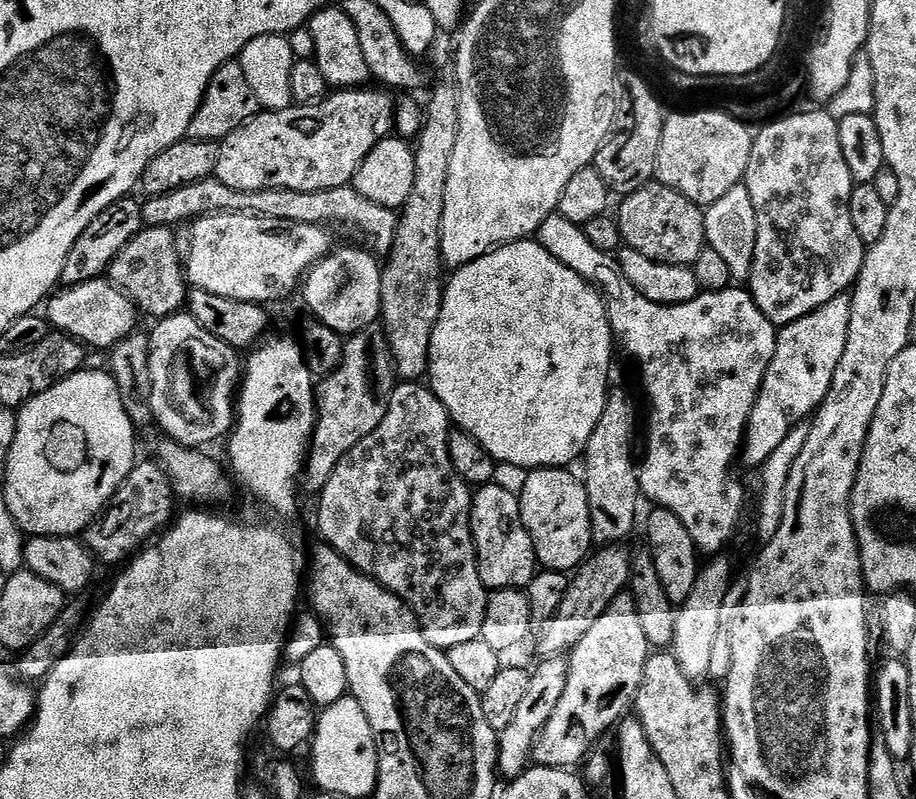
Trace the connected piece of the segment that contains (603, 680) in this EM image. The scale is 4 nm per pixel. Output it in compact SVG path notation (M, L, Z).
M628 594L614 598L606 614L602 614L602 618L598 618L598 622L590 626L582 642L578 642L578 646L572 649L567 657L566 690L562 690L562 698L558 701L558 706L554 706L554 714L550 714L550 722L546 722L546 726L540 732L540 737L536 739L536 747L532 750L532 760L542 768L572 770L583 765L588 753L593 751L597 745L595 744L596 739L603 732L610 731L611 733L627 713L624 711L627 708L629 711L633 707L636 691L644 677L649 655L650 649L646 642L646 634L642 631L642 621L638 618L636 603Z

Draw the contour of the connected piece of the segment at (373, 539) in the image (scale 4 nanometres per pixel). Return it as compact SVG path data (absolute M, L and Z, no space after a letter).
M400 382L392 389L392 397L386 410L386 418L378 422L378 430L374 430L330 474L330 482L318 493L320 500L320 513L316 516L316 524L320 527L319 539L333 548L343 560L347 560L357 572L369 576L371 580L377 580L383 588L395 594L403 604L408 605L416 615L416 622L424 632L426 642L435 648L449 649L460 645L462 642L474 642L480 639L482 634L482 622L486 618L486 606L490 595L489 589L484 587L482 578L478 574L476 565L476 547L472 537L472 497L473 489L454 470L450 462L450 450L448 449L448 434L450 421L446 406L432 393L431 387L420 382Z

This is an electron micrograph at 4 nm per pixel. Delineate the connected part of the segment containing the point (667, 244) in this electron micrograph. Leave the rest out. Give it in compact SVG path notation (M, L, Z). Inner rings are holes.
M659 182L643 184L638 190L627 193L620 204L620 213L615 213L616 225L620 228L621 241L627 247L646 254L659 264L682 264L690 266L702 254L706 246L704 238L705 209L690 202L678 190Z

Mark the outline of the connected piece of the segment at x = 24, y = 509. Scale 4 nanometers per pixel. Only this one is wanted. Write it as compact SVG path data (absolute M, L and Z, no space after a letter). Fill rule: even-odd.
M107 370L76 372L20 405L14 446L8 455L8 468L2 474L2 491L6 494L6 506L16 519L21 533L29 537L79 537L108 507L118 486L122 486L130 470L137 464L136 435L138 429L130 414L126 414L122 394L118 394L118 386Z

